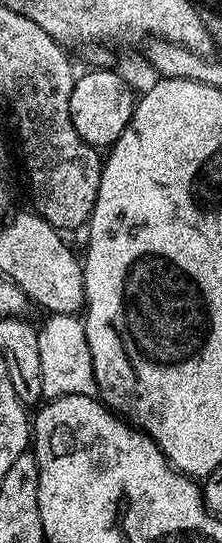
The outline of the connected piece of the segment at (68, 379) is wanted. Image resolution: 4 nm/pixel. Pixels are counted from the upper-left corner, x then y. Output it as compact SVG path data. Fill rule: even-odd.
M50 314L44 325L38 328L40 375L43 379L42 398L53 400L63 395L98 394L97 380L94 377L94 365L87 343L84 322L74 314Z

